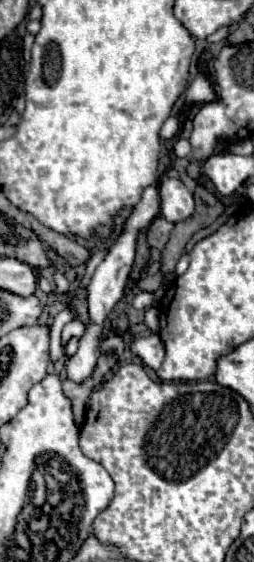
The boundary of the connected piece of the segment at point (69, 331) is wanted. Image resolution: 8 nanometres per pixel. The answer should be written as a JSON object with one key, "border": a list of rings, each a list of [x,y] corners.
{"border":[[[72,320],[62,328],[62,346],[66,346],[70,338],[80,338],[82,334],[84,334],[84,324],[80,320]]]}

